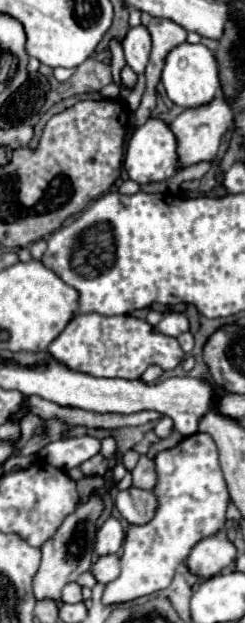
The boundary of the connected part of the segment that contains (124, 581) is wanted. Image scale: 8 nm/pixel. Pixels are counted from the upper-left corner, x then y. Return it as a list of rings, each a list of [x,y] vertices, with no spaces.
[[[195,433],[185,437],[177,447],[159,453],[155,467],[159,475],[159,483],[153,489],[159,497],[157,513],[147,525],[129,525],[123,543],[121,573],[115,581],[105,585],[103,605],[127,603],[167,589],[193,545],[221,531],[227,521],[225,509],[229,493],[219,467],[217,447],[209,435]]]

